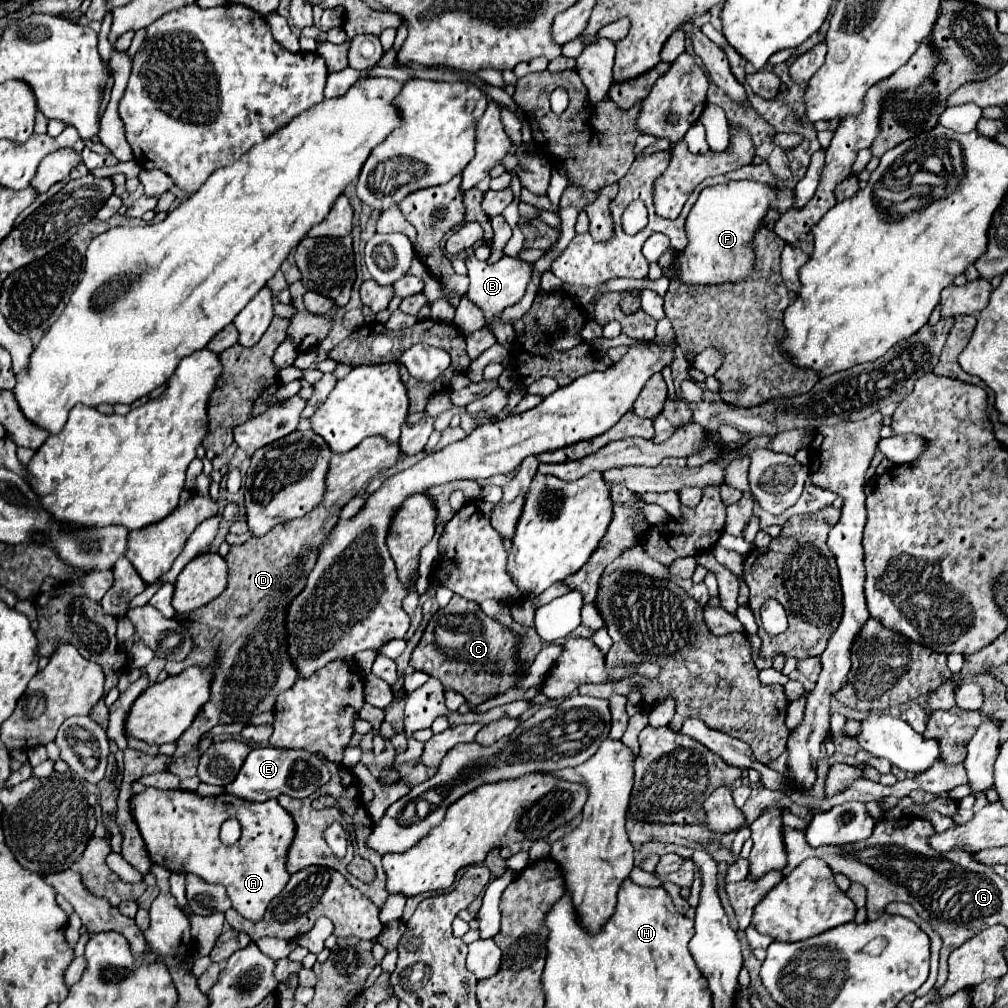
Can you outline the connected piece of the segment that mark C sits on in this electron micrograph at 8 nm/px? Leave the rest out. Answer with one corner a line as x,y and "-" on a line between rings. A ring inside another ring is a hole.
453,594
451,602
427,624
409,664
415,670
437,678
445,690
463,694
471,706
479,706
507,688
519,686
519,682
527,676
527,670
523,670
523,662
519,660
519,642
521,636
517,632
491,620
477,602
-
443,630
449,632
443,634

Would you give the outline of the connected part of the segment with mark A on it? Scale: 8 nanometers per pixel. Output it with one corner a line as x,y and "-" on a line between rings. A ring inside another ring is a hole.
147,786
143,792
133,794
129,798
129,808
139,826
153,864
159,864
169,872
195,874
209,884
225,886
233,908
247,920
261,920
269,902
285,888
291,878
291,874
287,872
287,854
295,838
295,822
293,816
277,800
249,802
231,794
199,796
197,792
189,790
161,790
-
225,818
237,818
241,824
241,838
231,846
225,846
219,840
219,828

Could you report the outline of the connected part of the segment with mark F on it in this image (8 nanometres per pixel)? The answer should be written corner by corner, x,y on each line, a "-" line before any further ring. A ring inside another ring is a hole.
753,180
705,188
685,220
687,246
677,252
673,264
665,270
665,276
669,280
677,278
687,286
711,286
749,278
755,266
755,232
763,226
763,218
777,200
777,194
777,188

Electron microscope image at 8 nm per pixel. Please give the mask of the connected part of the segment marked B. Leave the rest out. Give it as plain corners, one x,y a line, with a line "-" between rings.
469,256
465,262
467,262
467,270
469,270
467,276
471,278
471,284
469,284
469,290
467,290
469,300
475,302
483,310
485,320
491,326
497,342
510,351
515,339
515,332
511,324
502,324
500,322
499,315
503,308
517,304
525,296
525,290
531,284
531,278
533,278
533,266
535,264
519,260
519,258
511,258
511,256
503,256
493,266
489,266
487,262
479,262
475,256

